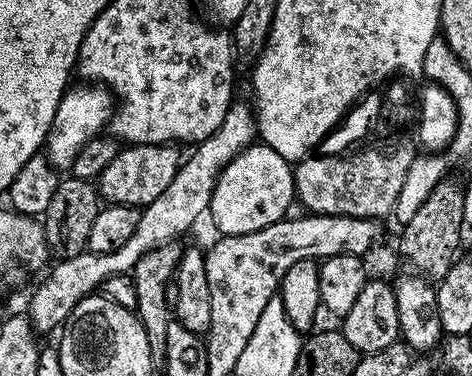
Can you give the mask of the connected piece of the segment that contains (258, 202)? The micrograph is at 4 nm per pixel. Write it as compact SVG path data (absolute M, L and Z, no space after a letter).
M261 142L251 143L230 161L226 168L227 178L238 185L239 202L250 204L235 212L232 226L235 233L251 232L276 223L285 217L290 204L295 203L296 178L291 163Z

